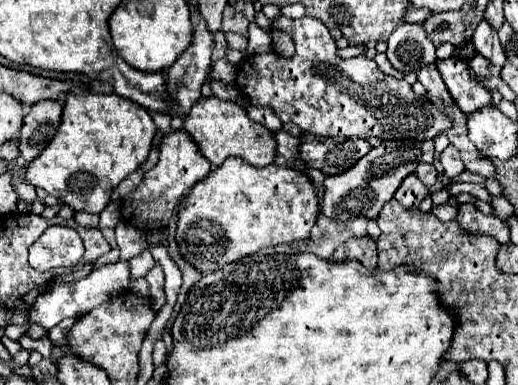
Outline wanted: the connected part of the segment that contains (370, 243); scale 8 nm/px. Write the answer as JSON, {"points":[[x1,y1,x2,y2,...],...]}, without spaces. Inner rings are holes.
{"points":[[369,236,363,238,353,238,347,240,343,246,339,246,333,254,335,262,343,262,343,260,357,260,361,262,365,268,375,270,377,268,377,244,375,240,371,240]]}

